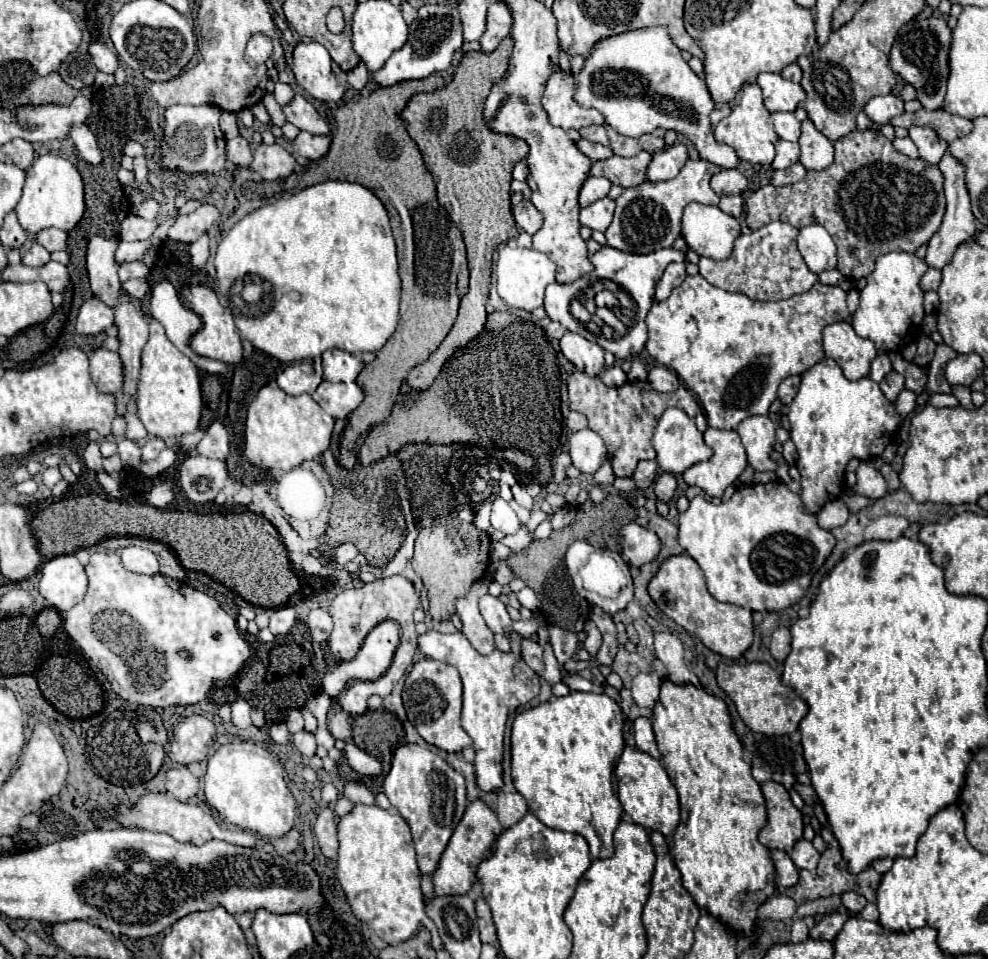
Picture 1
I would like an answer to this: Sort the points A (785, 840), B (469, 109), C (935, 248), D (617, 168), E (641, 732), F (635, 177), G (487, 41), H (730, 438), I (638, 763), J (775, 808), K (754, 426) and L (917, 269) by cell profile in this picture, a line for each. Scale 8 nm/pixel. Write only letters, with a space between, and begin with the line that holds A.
A J
B
C
D F
E
G
H
I
K
L

